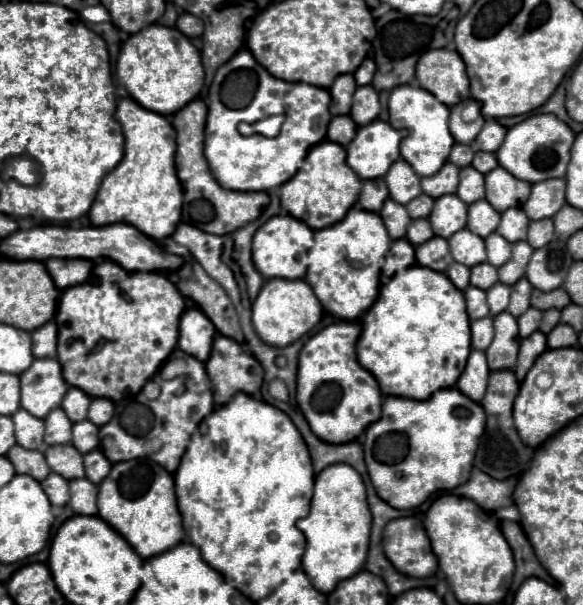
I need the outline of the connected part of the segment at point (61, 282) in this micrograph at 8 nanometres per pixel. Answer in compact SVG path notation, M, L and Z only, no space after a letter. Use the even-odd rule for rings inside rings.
M51 257L45 261L47 271L51 273L55 285L59 289L67 289L71 285L79 285L83 281L87 281L87 277L91 275L93 263L87 259L57 259Z

